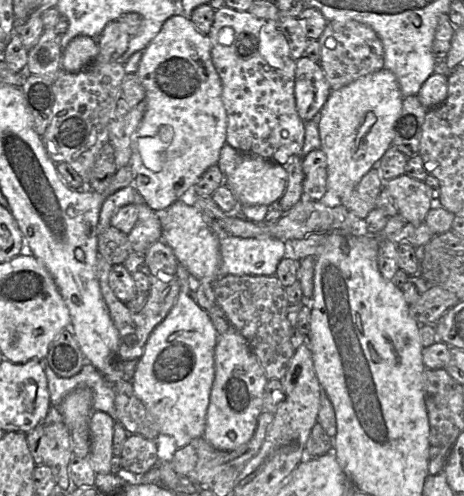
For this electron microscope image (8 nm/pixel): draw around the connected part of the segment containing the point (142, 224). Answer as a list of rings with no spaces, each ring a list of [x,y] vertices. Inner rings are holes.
[[[146,203],[136,205],[138,220],[128,234],[128,240],[134,252],[144,254],[152,244],[161,239],[162,228],[156,212]]]

